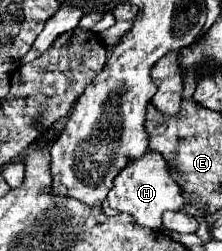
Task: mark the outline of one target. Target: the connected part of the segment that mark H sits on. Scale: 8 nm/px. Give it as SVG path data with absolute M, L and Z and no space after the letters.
M145 152L143 158L133 160L131 164L127 164L119 176L113 182L113 188L109 190L109 206L117 212L125 212L133 218L135 224L143 226L143 228L151 228L151 230L163 230L163 222L161 222L161 214L165 210L181 210L183 206L183 196L181 196L181 188L179 184L173 180L171 170L165 162L163 156L153 154L153 152Z

